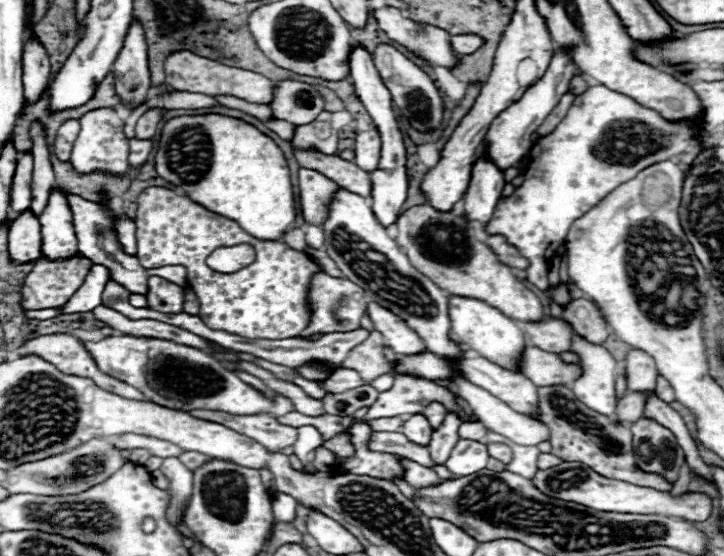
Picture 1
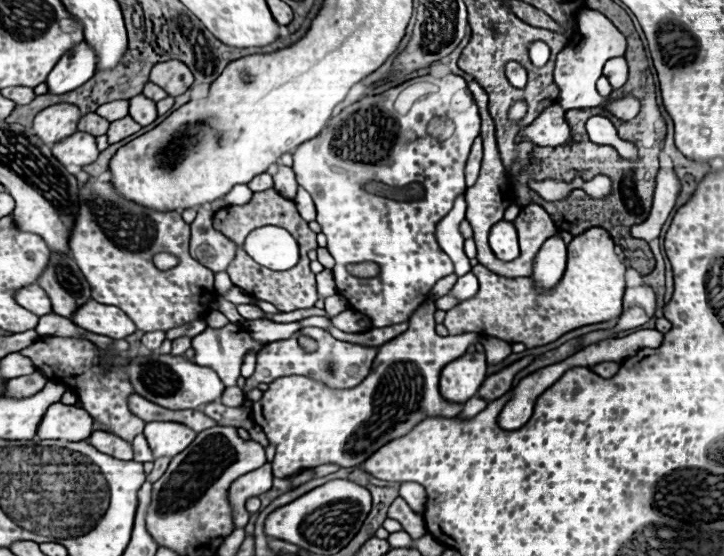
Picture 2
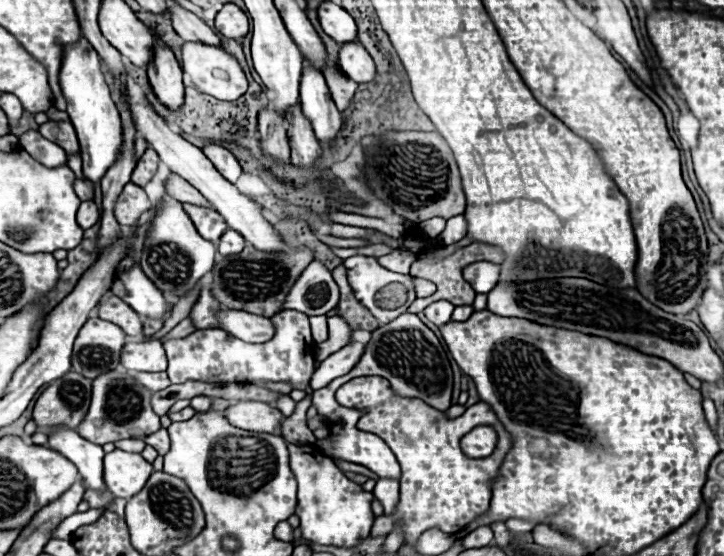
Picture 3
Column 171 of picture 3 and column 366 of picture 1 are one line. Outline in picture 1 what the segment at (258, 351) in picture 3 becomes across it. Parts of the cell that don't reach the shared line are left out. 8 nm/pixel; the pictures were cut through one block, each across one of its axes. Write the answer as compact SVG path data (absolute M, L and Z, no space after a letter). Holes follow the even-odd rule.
M370 332L364 344L356 346L348 358L342 362L342 368L354 368L360 372L364 380L372 380L384 372L388 372L388 360L382 354L384 338L380 332Z

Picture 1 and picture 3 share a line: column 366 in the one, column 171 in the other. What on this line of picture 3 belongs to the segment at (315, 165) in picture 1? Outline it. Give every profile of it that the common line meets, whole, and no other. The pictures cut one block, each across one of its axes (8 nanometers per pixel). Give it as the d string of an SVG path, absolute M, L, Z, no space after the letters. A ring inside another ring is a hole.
M170 174L166 180L166 192L168 196L186 202L186 204L196 204L196 206L206 206L206 208L214 208L194 186L190 186L186 180L182 180L178 174Z

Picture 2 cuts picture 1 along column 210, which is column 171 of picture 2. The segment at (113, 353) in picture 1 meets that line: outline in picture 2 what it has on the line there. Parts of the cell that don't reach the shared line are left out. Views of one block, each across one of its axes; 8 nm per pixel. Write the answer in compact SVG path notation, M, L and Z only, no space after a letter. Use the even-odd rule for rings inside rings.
M152 352L148 356L136 356L128 360L126 374L134 386L134 392L144 396L146 400L168 408L168 410L188 410L188 408L200 408L202 404L210 404L218 400L224 392L224 384L218 380L214 370L200 368L198 364L182 358L182 356L170 356L170 354L158 354Z

